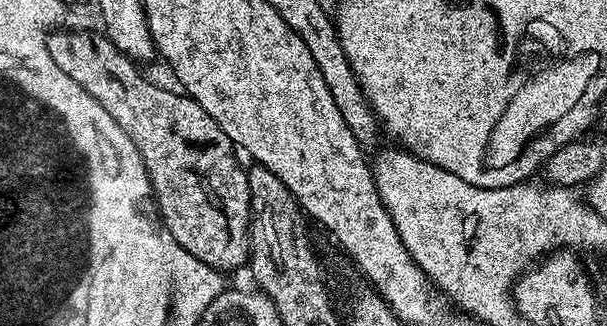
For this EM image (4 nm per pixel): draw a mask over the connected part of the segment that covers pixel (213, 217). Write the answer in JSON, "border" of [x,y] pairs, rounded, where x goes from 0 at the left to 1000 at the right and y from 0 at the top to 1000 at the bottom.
{"border":[[[86,95],[77,113],[77,150],[87,190],[94,190],[94,202],[100,202],[100,215],[107,215],[107,227],[127,252],[127,264],[153,288],[153,301],[160,301],[160,313],[180,337],[186,374],[193,374],[193,387],[199,387],[199,399],[206,399],[216,426],[216,454],[232,472],[249,561],[252,626],[277,727],[367,840],[377,840],[399,810],[402,819],[414,767],[410,558],[402,509],[399,515],[387,482],[390,457],[371,399],[364,399],[364,387],[357,387],[357,374],[351,374],[351,362],[344,362],[344,350],[338,350],[338,337],[331,337],[315,294],[290,291],[252,264],[241,230],[232,215],[229,221],[224,187],[196,153],[176,107],[163,98]]]}

